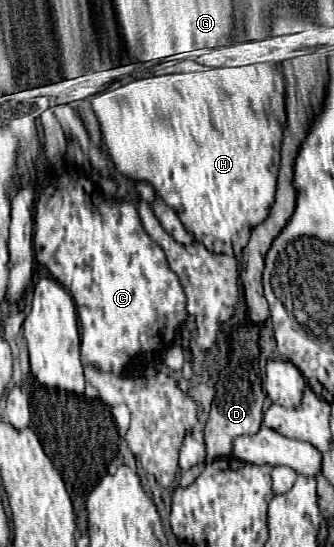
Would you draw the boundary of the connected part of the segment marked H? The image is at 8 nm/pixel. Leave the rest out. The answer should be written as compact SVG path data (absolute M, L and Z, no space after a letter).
M193 60L182 61L182 72L174 75L150 75L131 83L122 85L114 91L98 93L92 99L92 109L100 121L104 143L112 155L112 161L116 163L116 169L126 175L132 181L148 181L154 185L160 199L164 199L180 217L180 221L186 225L190 233L194 233L196 241L204 243L208 251L212 253L226 253L232 257L240 257L244 245L248 243L248 237L252 229L268 219L268 213L272 209L274 191L276 191L276 179L278 179L278 167L280 167L280 143L282 133L286 125L286 111L284 111L284 77L278 71L276 65L264 65L264 63L252 63L246 67L228 67L228 69L212 69L204 67Z

